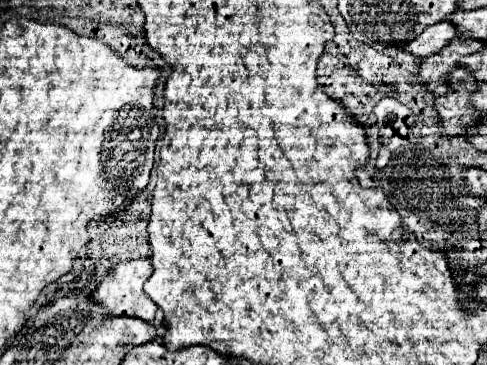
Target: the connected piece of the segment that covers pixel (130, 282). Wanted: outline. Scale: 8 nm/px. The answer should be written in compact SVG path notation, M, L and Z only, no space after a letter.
M149 258L124 261L114 265L108 275L100 281L98 289L92 293L92 297L102 303L108 311L108 315L128 315L128 317L140 317L144 321L154 321L154 315L158 307L152 303L152 300L142 293L142 285L149 279L153 273L153 266Z

